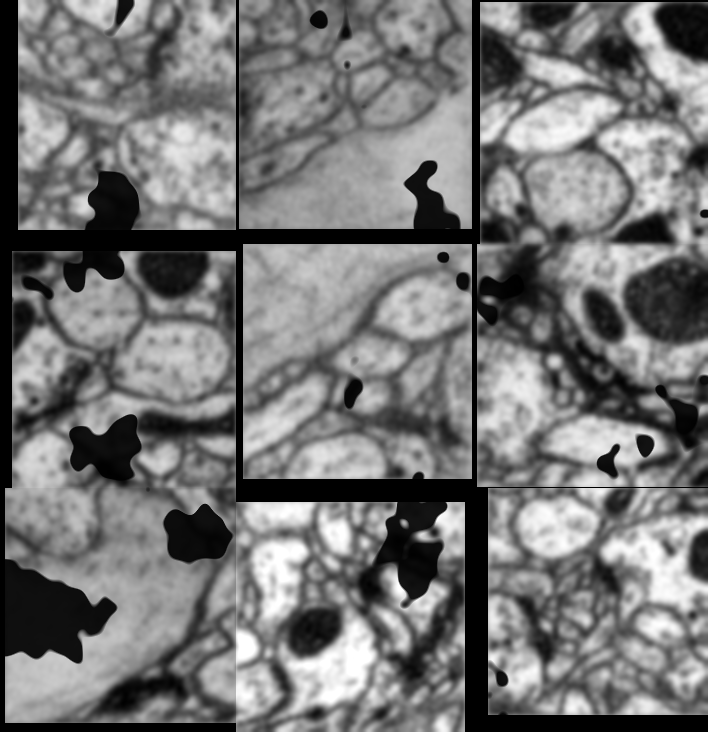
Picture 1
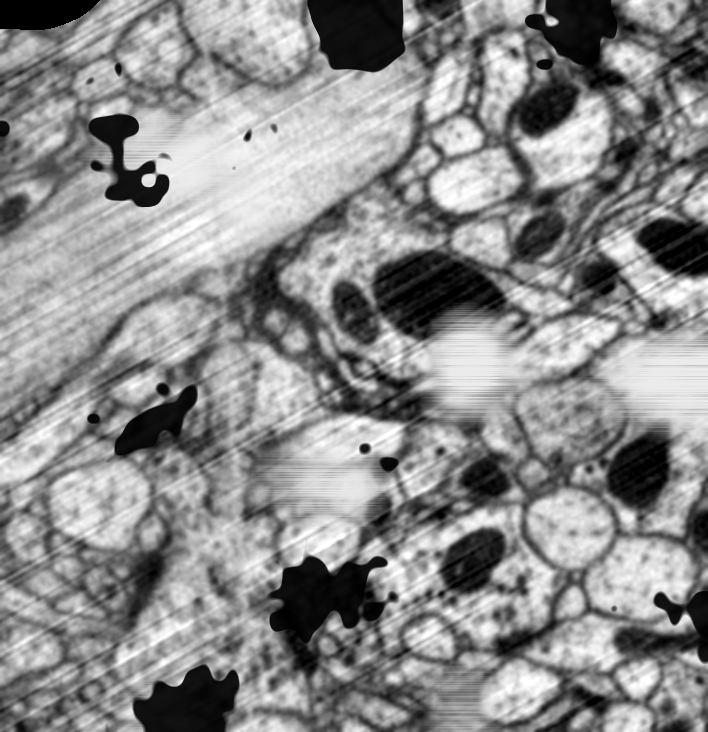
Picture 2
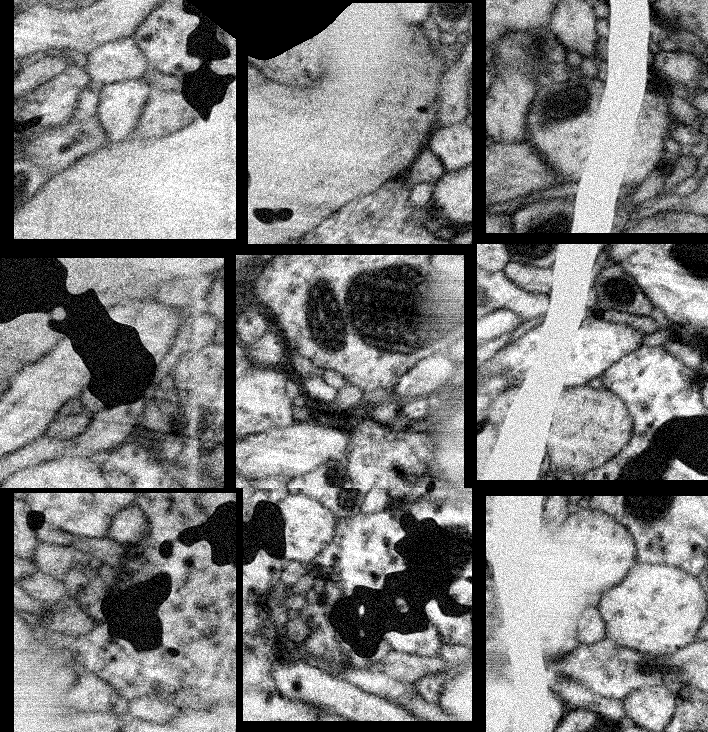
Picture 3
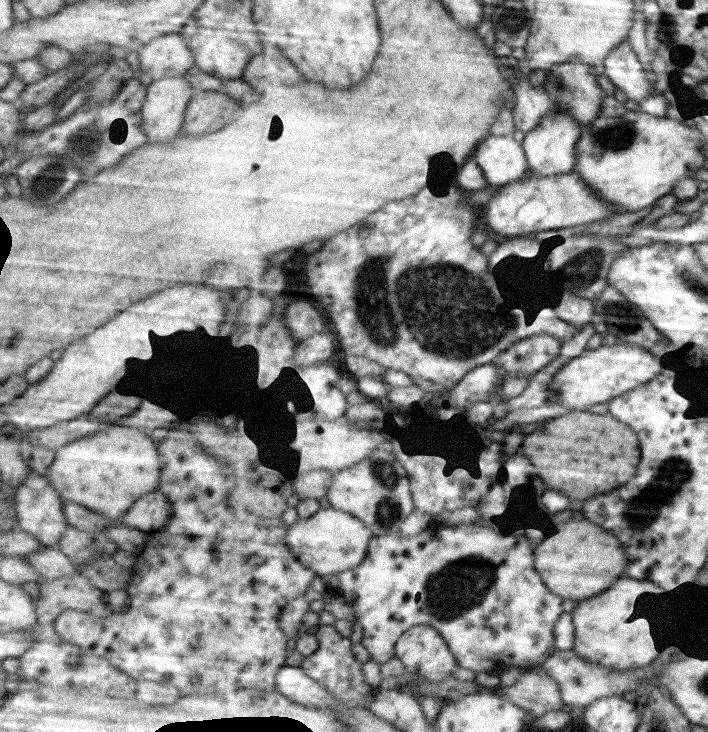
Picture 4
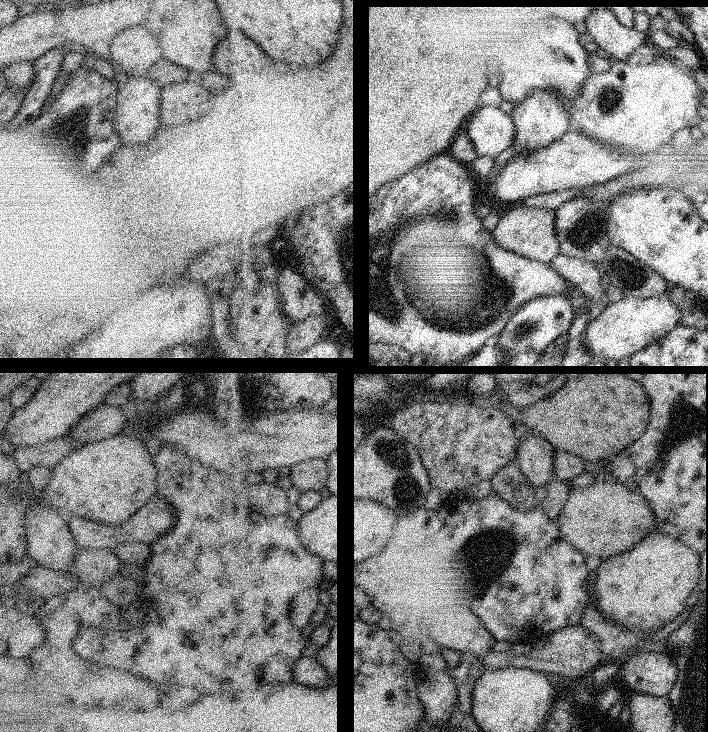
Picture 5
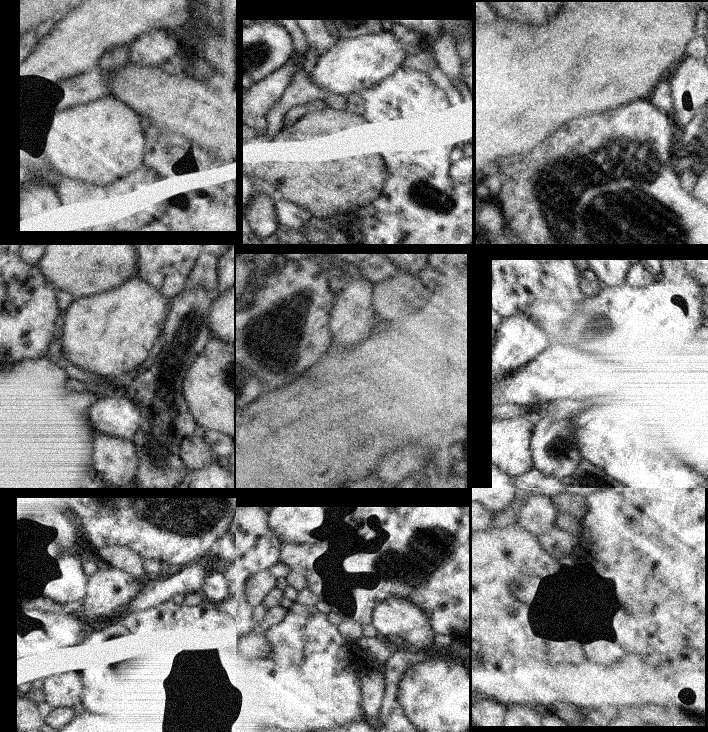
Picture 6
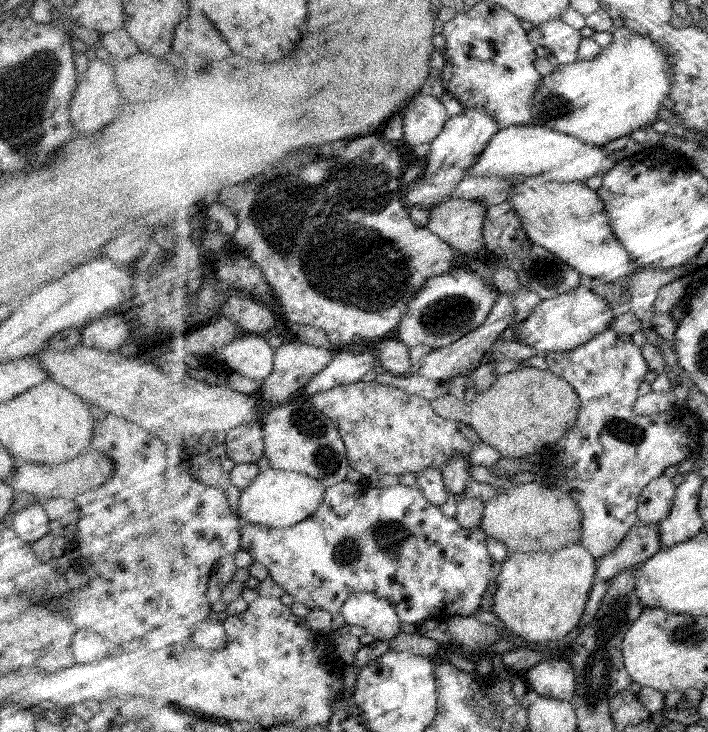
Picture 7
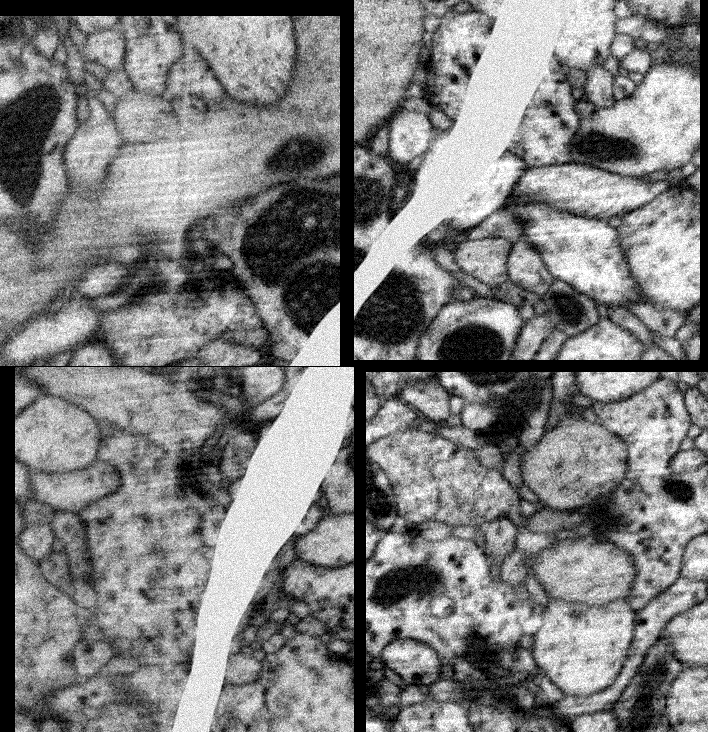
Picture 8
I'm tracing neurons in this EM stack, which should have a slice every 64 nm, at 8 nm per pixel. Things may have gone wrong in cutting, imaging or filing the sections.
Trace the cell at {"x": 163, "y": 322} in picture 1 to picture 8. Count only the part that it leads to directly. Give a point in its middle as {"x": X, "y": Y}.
{"x": 582, "y": 649}

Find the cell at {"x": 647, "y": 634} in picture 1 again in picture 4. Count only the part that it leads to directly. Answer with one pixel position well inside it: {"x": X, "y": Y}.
{"x": 424, "y": 653}

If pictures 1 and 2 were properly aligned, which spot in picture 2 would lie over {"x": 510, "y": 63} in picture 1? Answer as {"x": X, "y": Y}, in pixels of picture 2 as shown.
{"x": 496, "y": 294}

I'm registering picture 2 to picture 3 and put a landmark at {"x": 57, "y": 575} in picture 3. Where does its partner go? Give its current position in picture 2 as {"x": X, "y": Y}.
{"x": 80, "y": 587}

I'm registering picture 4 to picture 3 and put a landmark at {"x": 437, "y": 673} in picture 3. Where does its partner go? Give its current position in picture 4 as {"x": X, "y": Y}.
{"x": 441, "y": 696}

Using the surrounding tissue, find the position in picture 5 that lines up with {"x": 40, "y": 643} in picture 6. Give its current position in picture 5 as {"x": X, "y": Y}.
{"x": 290, "y": 450}

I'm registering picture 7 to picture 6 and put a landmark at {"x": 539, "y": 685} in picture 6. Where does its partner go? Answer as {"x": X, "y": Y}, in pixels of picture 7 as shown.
{"x": 27, "y": 689}

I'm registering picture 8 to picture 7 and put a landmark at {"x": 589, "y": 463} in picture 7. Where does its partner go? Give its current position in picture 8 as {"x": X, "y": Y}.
{"x": 635, "y": 515}

